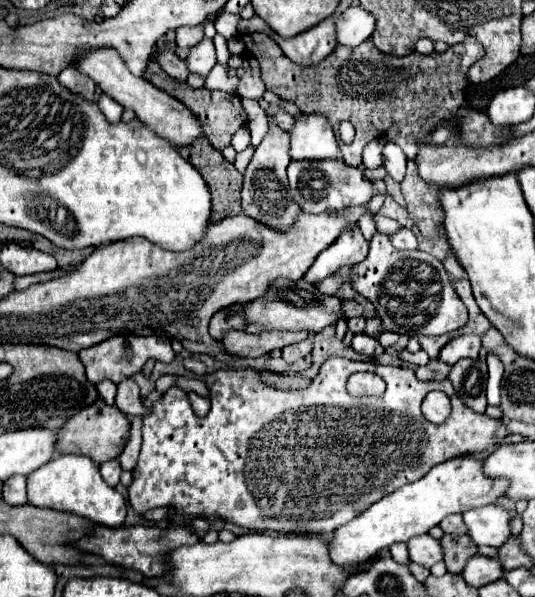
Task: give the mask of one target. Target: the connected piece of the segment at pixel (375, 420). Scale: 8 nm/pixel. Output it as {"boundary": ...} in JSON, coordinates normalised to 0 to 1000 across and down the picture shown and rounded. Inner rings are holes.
{"boundary":[[[617,598],[602,608],[598,625],[583,638],[583,645],[576,652],[564,652],[564,655],[527,655],[527,652],[493,645],[486,638],[486,621],[475,621],[475,618],[407,618],[404,625],[385,631],[385,645],[393,652],[393,675],[396,675],[385,698],[366,698],[366,692],[355,682],[348,655],[329,648],[329,645],[318,648],[284,678],[277,695],[265,695],[265,732],[269,732],[269,739],[265,739],[265,755],[262,755],[258,776],[247,786],[247,809],[239,812],[239,839],[243,839],[243,849],[258,863],[273,863],[277,856],[295,853],[295,849],[325,849],[333,859],[348,859],[348,863],[378,863],[378,866],[404,863],[404,866],[415,866],[419,873],[441,876],[441,879],[449,879],[456,886],[471,886],[471,889],[516,889],[516,893],[531,893],[531,896],[542,896],[542,893],[553,893],[553,896],[606,896],[606,893],[621,893],[628,883],[650,876],[658,866],[684,856],[695,843],[703,843],[718,829],[733,826],[736,819],[751,816],[755,809],[766,809],[766,806],[778,806],[778,802],[793,799],[811,779],[830,776],[830,772],[849,769],[849,765],[860,765],[867,759],[905,755],[905,752],[920,749],[927,739],[938,740],[951,729],[951,722],[938,709],[931,715],[935,705],[916,702],[912,695],[897,695],[897,692],[886,692],[882,685],[875,685],[860,672],[860,665],[852,665],[852,658],[845,652],[845,642],[837,635],[789,642],[774,631],[774,621],[766,615],[729,615],[729,611],[699,608],[699,605],[680,608],[680,605],[658,605],[658,601],[647,601],[647,598]],[[669,621],[692,621],[692,625],[703,625],[707,631],[714,631],[721,638],[721,658],[714,665],[658,665],[647,655],[647,638],[658,625],[669,625]],[[811,652],[830,655],[845,668],[845,692],[826,712],[811,712],[811,709],[796,705],[789,698],[789,688],[785,688],[789,668],[796,665],[796,658],[804,658]]]}

